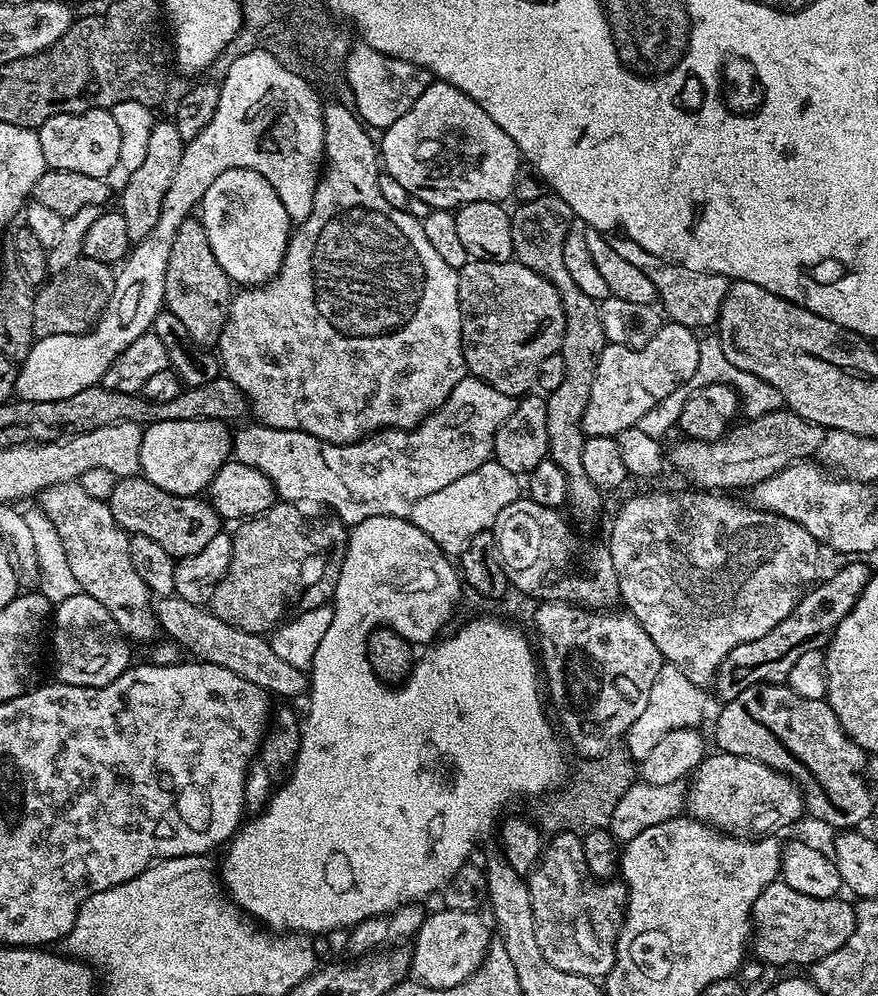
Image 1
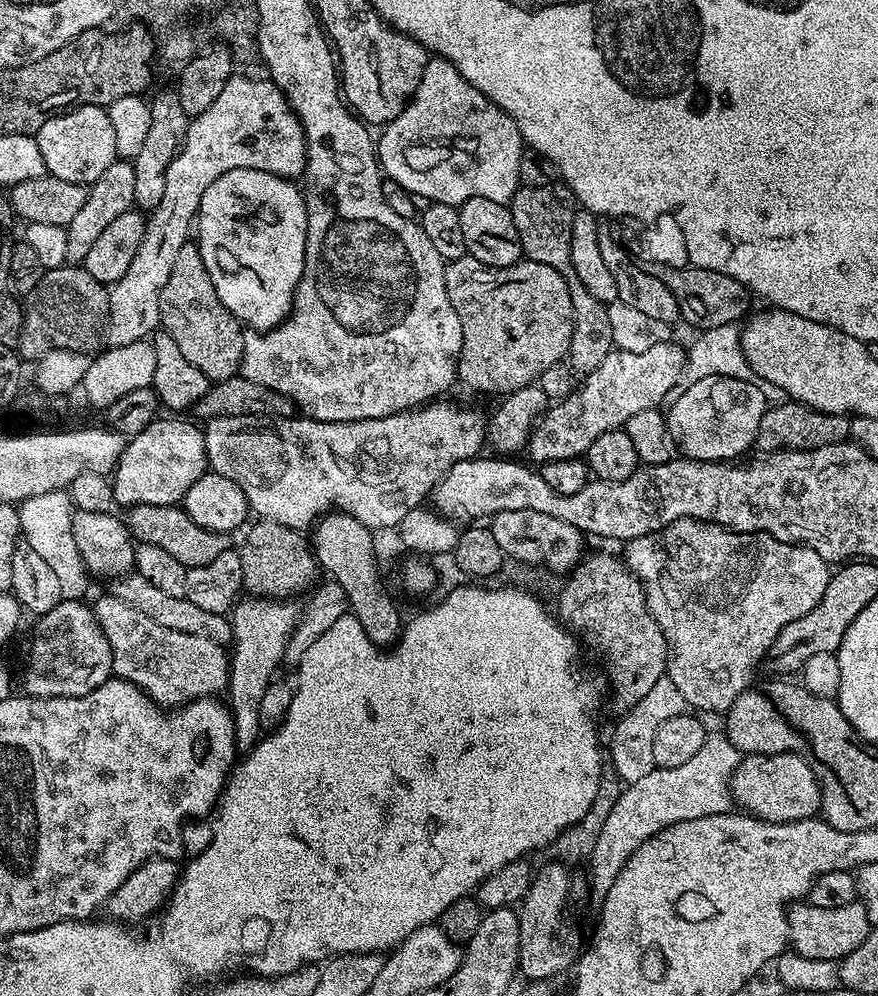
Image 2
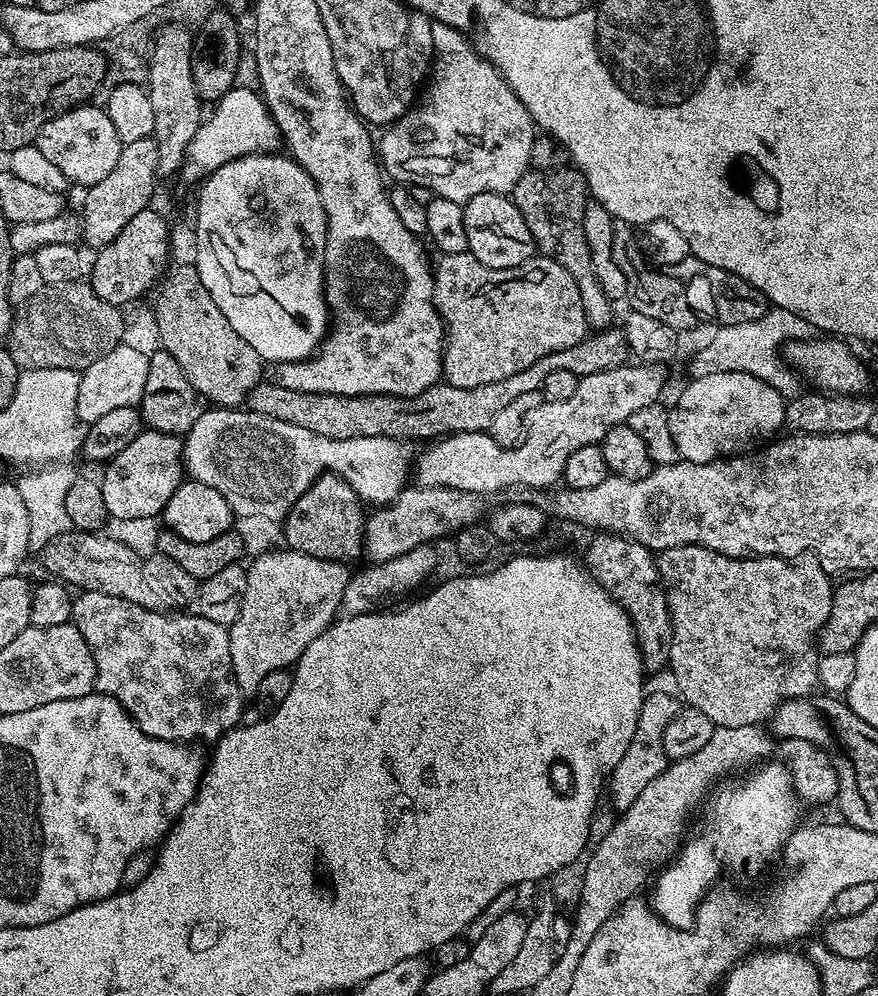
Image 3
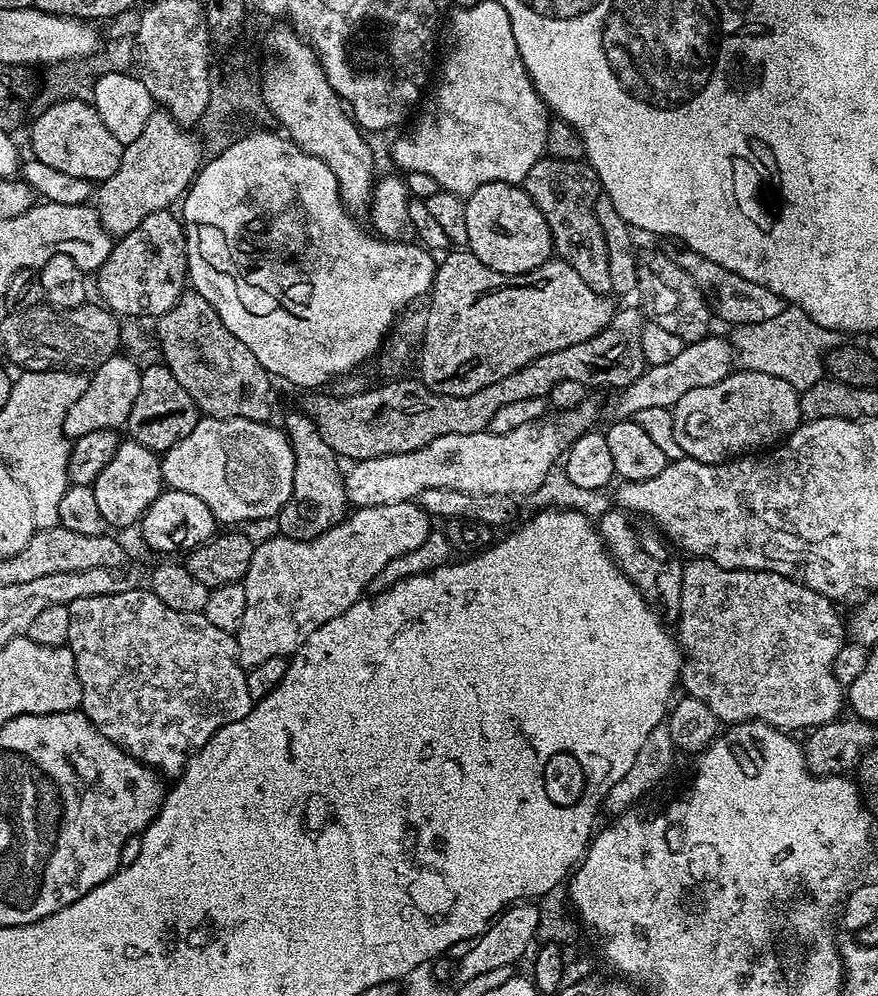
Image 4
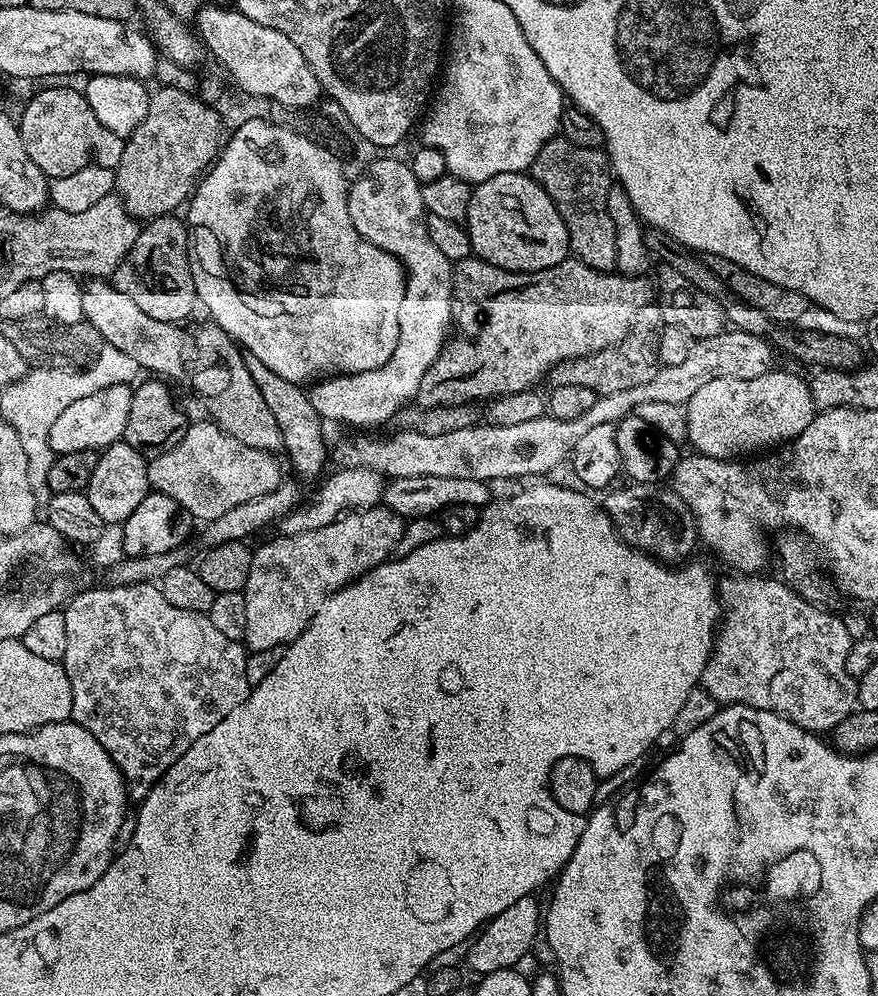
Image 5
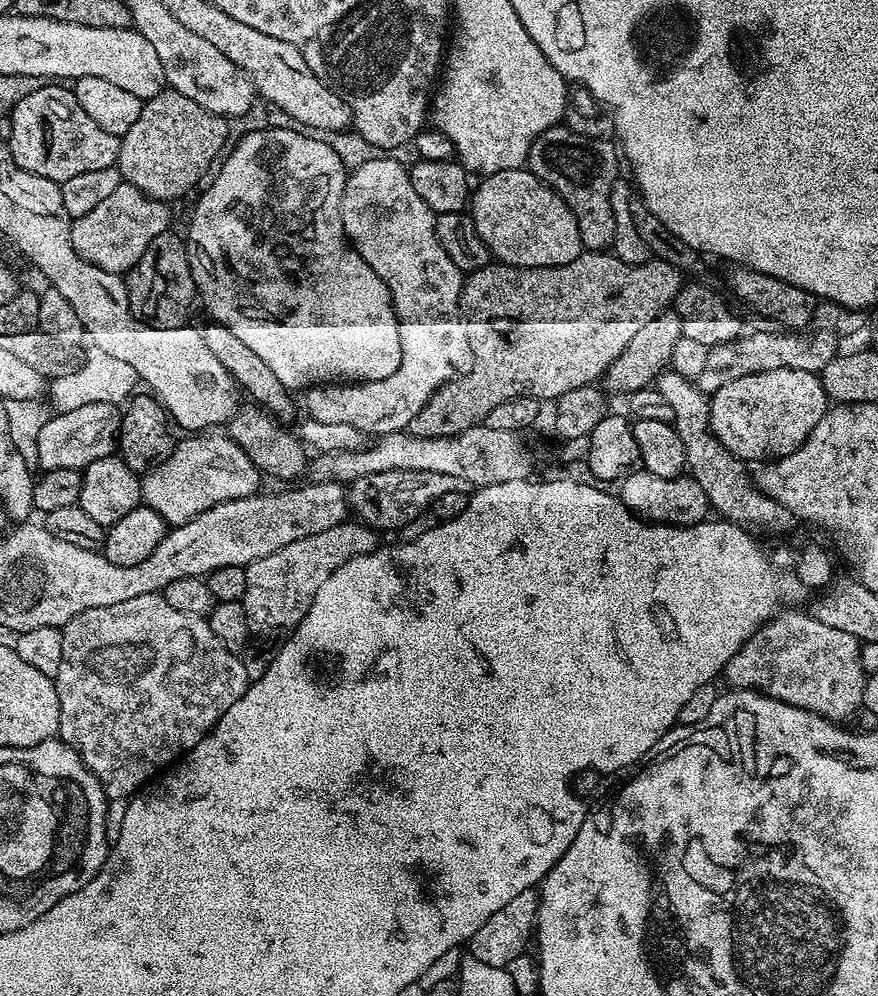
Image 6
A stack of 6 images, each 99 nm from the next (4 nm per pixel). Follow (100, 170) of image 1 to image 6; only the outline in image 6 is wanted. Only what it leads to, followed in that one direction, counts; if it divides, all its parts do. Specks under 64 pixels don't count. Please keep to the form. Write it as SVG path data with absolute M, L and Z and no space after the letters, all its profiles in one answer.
M56 82L22 98L12 108L10 120L12 125L8 128L6 139L14 162L22 170L38 174L42 178L63 182L75 178L77 174L90 174L90 170L106 170L116 164L120 153L120 137L106 134L106 130L102 130L102 126L98 126L98 122L94 122L94 118L90 118L90 114L86 114L82 106L78 106L75 91Z

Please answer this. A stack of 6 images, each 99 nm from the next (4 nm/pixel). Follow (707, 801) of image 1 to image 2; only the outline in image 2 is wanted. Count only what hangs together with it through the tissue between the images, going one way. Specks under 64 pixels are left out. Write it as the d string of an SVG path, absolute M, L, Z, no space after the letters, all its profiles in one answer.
M754 752L745 755L732 776L731 791L733 801L745 813L775 824L811 820L820 810L818 778L808 761L796 752Z

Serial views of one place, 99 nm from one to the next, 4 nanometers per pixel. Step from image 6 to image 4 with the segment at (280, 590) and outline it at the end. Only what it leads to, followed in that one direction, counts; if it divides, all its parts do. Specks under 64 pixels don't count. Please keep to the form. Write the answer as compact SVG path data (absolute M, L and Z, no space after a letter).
M403 500L349 511L340 523L310 540L295 540L273 534L269 540L259 541L242 581L246 590L246 614L242 614L242 626L234 633L240 665L247 670L266 662L266 658L291 657L304 645L306 638L318 630L318 626L330 622L330 618L336 618L357 604L367 593L364 591L368 583L387 564L394 563L407 552L418 551L427 542L432 523L433 517L419 503Z

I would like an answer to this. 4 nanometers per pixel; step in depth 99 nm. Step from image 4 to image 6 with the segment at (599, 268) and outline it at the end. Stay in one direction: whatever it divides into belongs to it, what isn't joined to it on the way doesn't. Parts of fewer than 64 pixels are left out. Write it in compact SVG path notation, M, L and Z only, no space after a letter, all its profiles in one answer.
M563 123L538 134L528 151L528 171L543 184L549 184L563 198L566 206L570 206L578 222L578 234L582 234L585 249L590 252L611 249L614 242L616 227L614 210L610 206L610 190L618 178L616 156L618 160L618 148L611 139L586 138Z

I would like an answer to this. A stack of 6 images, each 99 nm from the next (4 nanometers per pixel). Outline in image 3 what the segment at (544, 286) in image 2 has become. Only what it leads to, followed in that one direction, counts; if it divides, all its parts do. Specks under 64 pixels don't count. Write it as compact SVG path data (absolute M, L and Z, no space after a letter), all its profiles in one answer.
M469 251L449 256L441 255L439 259L440 265L437 263L434 268L436 286L432 296L436 299L436 308L440 312L440 317L444 319L446 343L443 379L450 386L473 388L474 386L486 386L486 382L502 382L504 378L510 378L512 374L518 374L522 370L526 370L528 366L534 366L534 362L538 362L540 358L546 358L550 354L566 350L570 346L578 346L578 342L582 342L585 336L589 335L588 319L582 306L582 294L578 294L578 286L574 282L574 278L570 278L570 274L566 274L566 270L562 270L562 266L558 266L558 262L554 262L548 256L537 254L517 268L491 268L478 262L478 258L474 258Z

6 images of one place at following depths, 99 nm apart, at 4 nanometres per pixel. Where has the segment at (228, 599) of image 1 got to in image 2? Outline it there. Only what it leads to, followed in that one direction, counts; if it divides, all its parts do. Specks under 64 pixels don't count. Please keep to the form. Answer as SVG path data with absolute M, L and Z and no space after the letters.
M258 520L251 528L246 544L241 547L243 582L245 589L254 596L287 599L306 589L312 582L318 565L307 537L299 530L282 526L272 520Z

